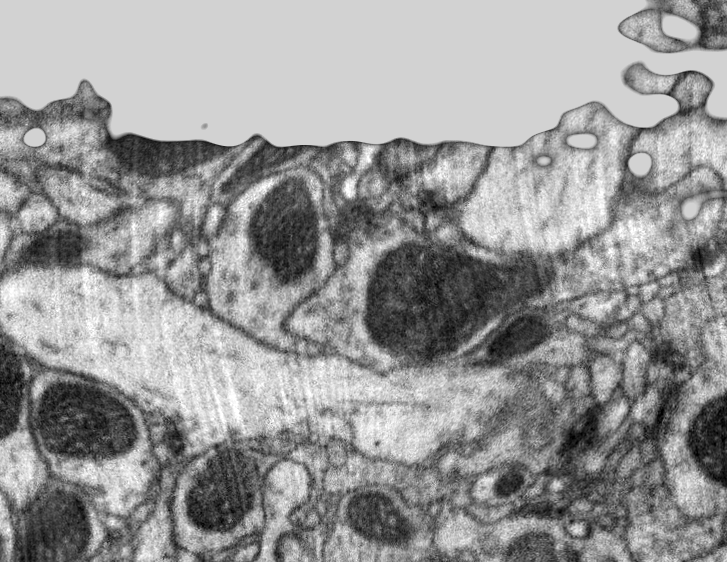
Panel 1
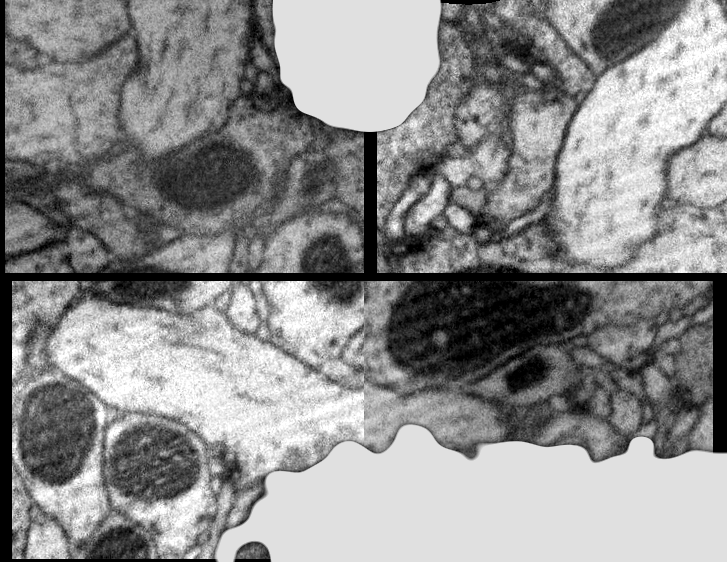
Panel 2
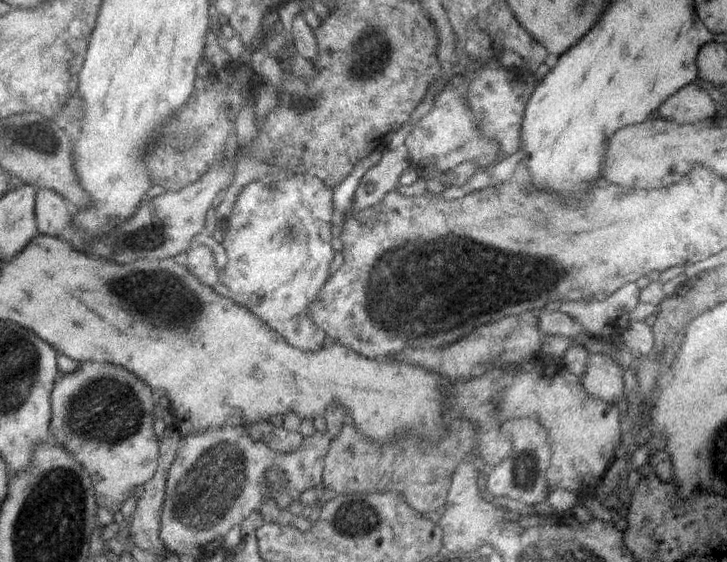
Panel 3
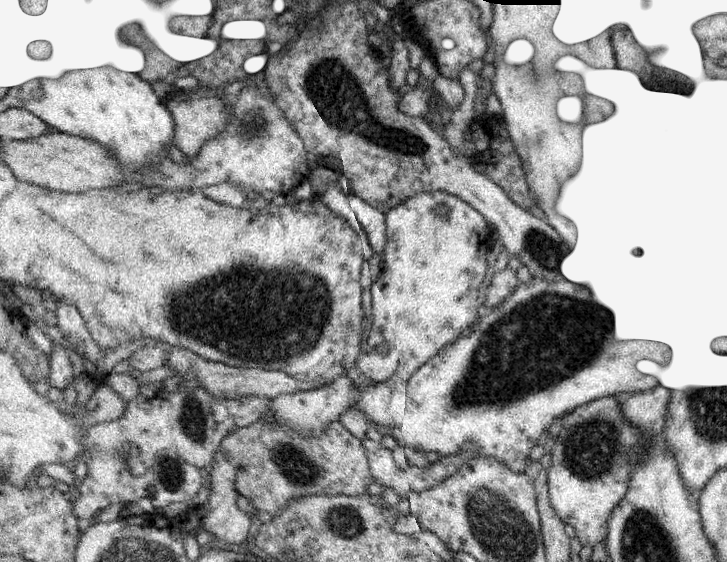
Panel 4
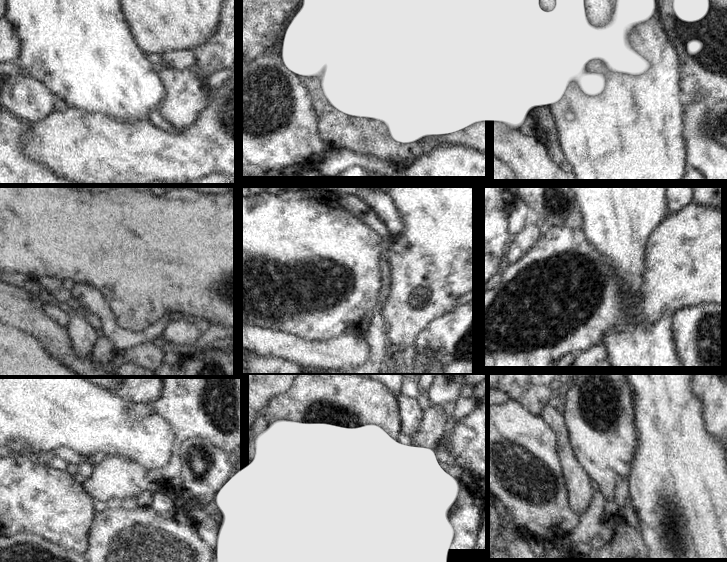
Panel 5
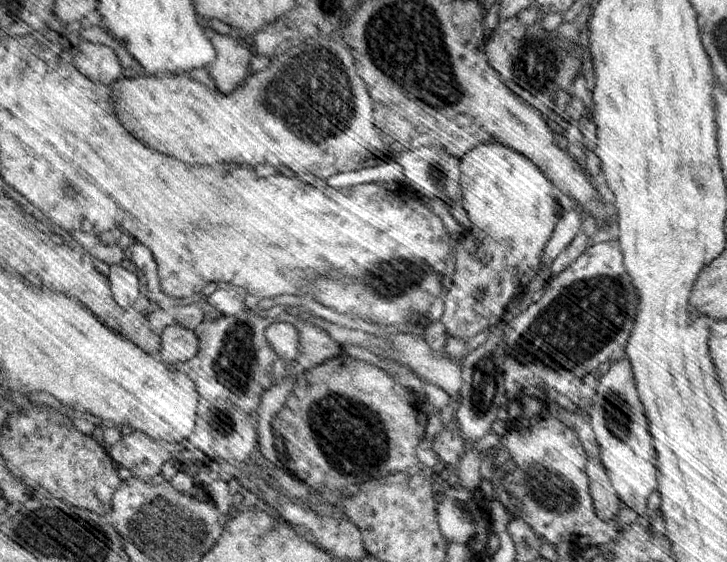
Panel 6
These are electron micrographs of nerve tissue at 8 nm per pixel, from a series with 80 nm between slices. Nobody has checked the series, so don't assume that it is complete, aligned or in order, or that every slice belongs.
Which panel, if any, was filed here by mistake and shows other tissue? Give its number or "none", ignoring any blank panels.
none

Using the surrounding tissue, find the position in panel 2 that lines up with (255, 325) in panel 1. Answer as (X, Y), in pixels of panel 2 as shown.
(310, 359)

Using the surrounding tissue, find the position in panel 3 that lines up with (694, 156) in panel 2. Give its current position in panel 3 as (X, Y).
(645, 140)

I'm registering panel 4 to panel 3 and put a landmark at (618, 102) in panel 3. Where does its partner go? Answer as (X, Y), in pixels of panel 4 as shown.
(86, 120)

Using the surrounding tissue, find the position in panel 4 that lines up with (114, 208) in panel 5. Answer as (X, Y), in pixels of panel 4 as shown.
(107, 206)

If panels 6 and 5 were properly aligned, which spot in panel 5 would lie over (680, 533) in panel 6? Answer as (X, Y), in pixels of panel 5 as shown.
(649, 511)

